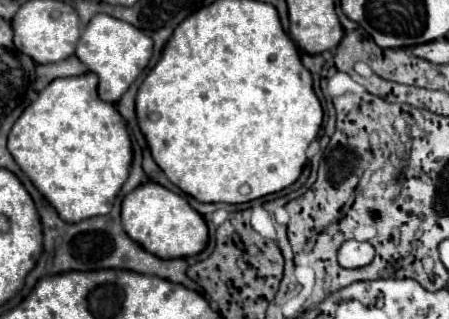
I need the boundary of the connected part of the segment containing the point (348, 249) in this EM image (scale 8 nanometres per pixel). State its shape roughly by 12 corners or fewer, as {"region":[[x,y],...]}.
{"region":[[356,239],[342,243],[338,263],[344,269],[364,267],[374,247]]}

